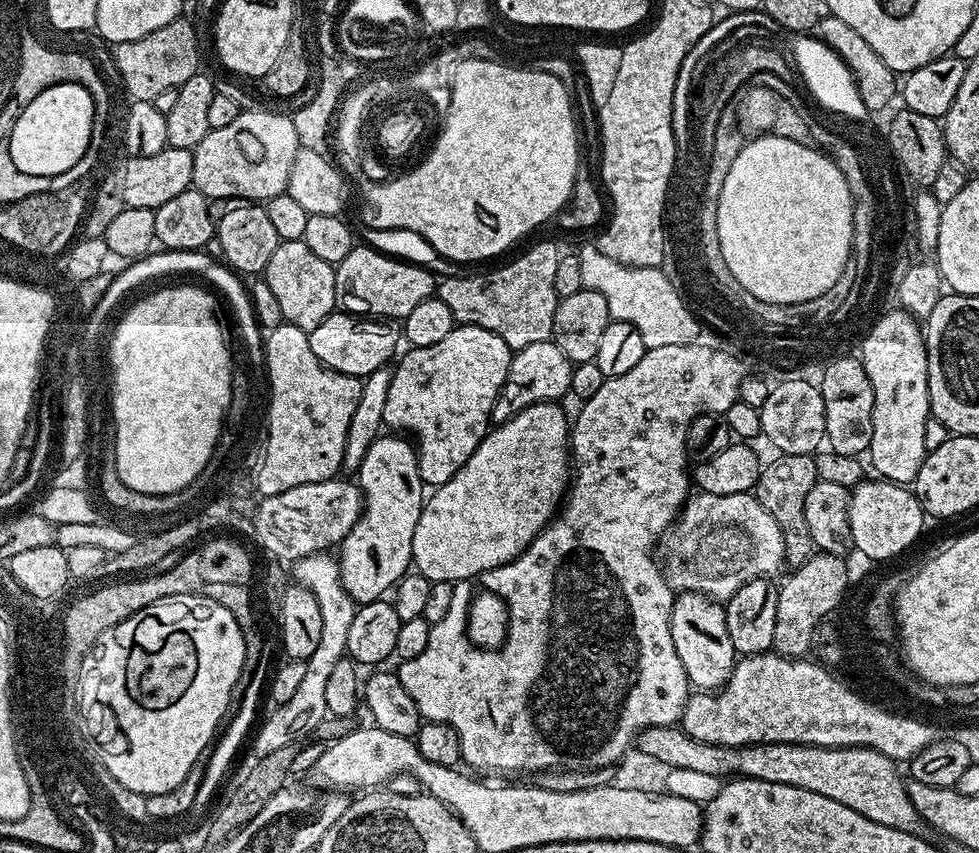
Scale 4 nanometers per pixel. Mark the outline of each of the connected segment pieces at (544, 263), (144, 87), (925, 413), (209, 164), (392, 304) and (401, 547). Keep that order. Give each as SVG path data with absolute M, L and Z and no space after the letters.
M536 244L529 252L521 254L517 260L496 268L493 272L484 272L481 276L448 276L438 284L438 298L446 302L450 314L454 314L457 324L482 326L482 330L490 330L490 334L498 334L506 346L519 350L526 346L534 346L534 342L546 342L552 338L554 326L554 310L558 297L554 290L554 273L562 255L552 244Z
M181 18L166 22L166 26L146 34L146 38L115 45L114 61L123 91L127 94L129 92L133 101L154 101L164 90L180 88L186 78L201 71L200 40L196 37L195 26L187 18Z
M903 310L885 311L884 316L875 318L874 326L860 344L858 358L870 374L870 386L874 386L874 438L870 438L867 455L872 456L872 468L877 477L894 484L911 485L918 470L922 470L924 457L928 455L923 441L926 422L930 417L928 407L928 348L924 344L921 321Z
M239 112L234 122L214 129L192 149L194 178L192 187L209 201L267 202L288 191L290 166L301 148L291 115L280 112Z
M353 246L350 254L346 254L335 269L336 303L343 311L351 312L353 316L383 318L389 322L403 321L418 302L433 295L438 284L437 277L432 277L416 264L407 264L404 260L395 260L372 248L360 246Z
M382 434L366 450L356 473L356 483L364 506L358 522L338 546L338 563L343 588L357 605L362 605L387 595L409 571L414 531L424 508L426 485L421 478L415 447L396 434Z

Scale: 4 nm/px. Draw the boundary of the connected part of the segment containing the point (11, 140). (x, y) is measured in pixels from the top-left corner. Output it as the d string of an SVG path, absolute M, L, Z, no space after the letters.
M52 85L29 104L20 108L20 117L14 122L7 138L8 159L18 166L22 175L60 176L80 164L80 159L91 142L95 108L90 94L80 85Z

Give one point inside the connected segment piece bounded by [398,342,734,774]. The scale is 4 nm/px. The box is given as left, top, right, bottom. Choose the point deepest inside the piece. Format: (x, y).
(582, 675)

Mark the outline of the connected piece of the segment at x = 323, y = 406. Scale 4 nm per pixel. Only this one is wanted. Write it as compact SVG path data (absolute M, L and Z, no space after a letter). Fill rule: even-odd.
M287 322L267 333L264 364L272 368L276 400L272 400L270 443L260 470L260 488L264 488L260 496L333 479L344 467L346 430L350 430L350 417L358 406L358 398L362 398L363 379L330 370L318 362L314 350L310 350L308 333Z

